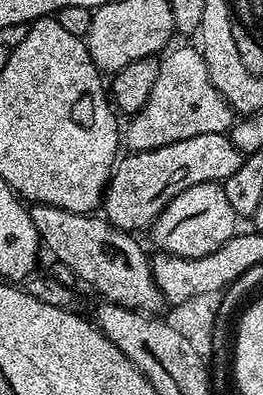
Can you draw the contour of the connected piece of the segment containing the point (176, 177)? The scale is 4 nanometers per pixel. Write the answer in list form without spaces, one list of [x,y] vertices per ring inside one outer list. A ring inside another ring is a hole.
[[[212,133],[179,139],[158,149],[130,152],[125,156],[113,167],[103,198],[103,216],[117,229],[138,231],[148,230],[179,191],[187,191],[187,187],[195,187],[199,183],[223,183],[231,179],[231,175],[239,171],[243,155],[228,135]]]

